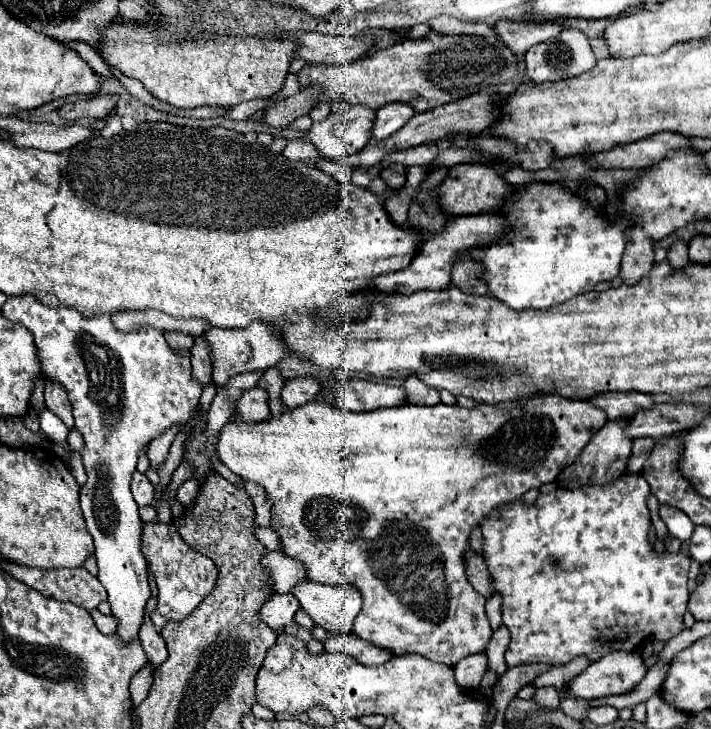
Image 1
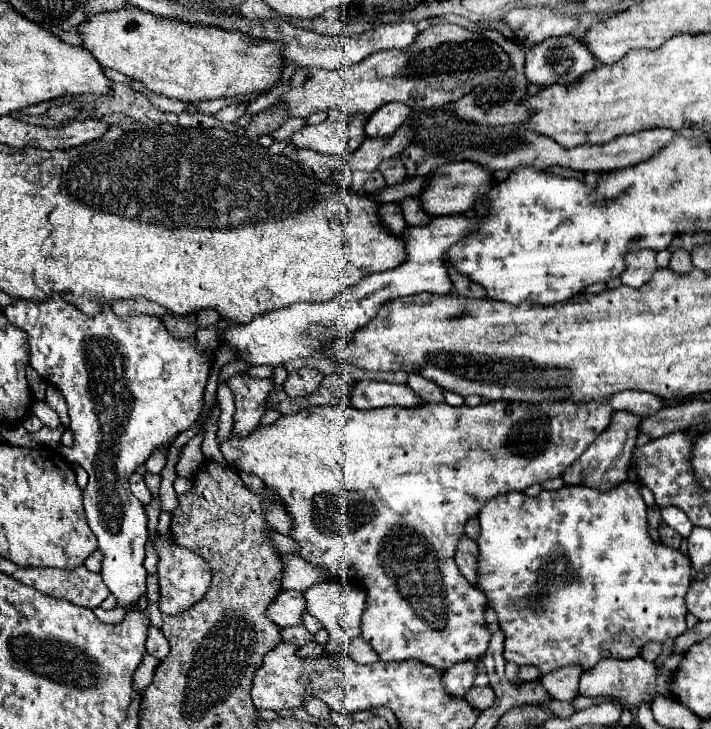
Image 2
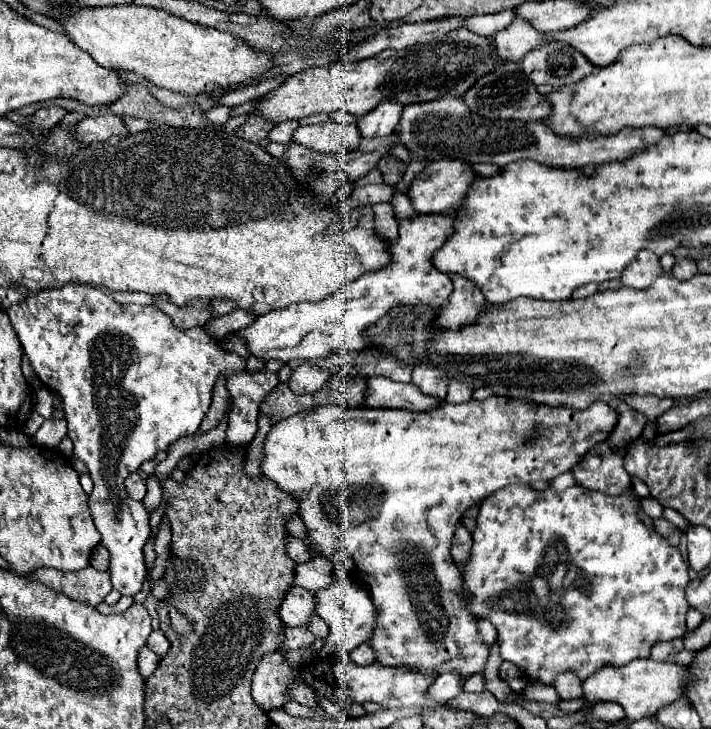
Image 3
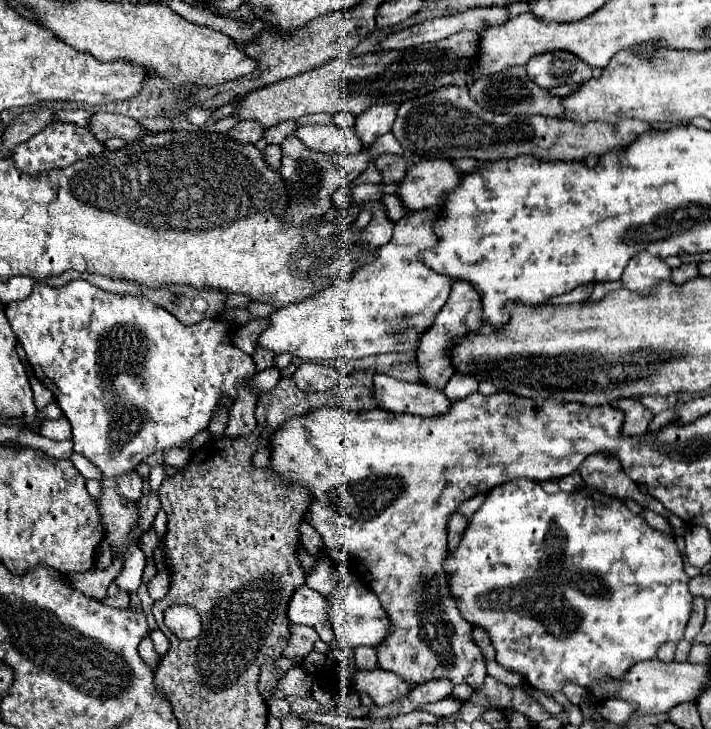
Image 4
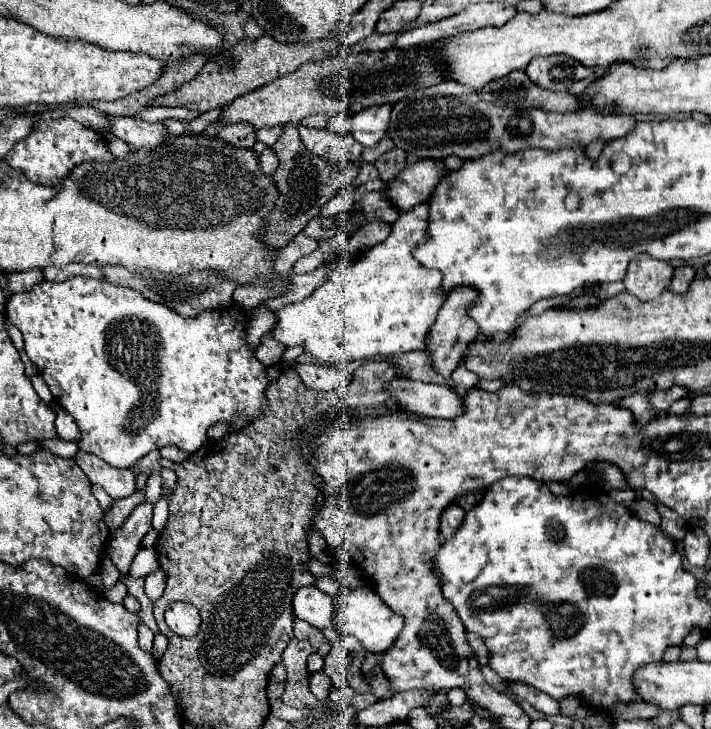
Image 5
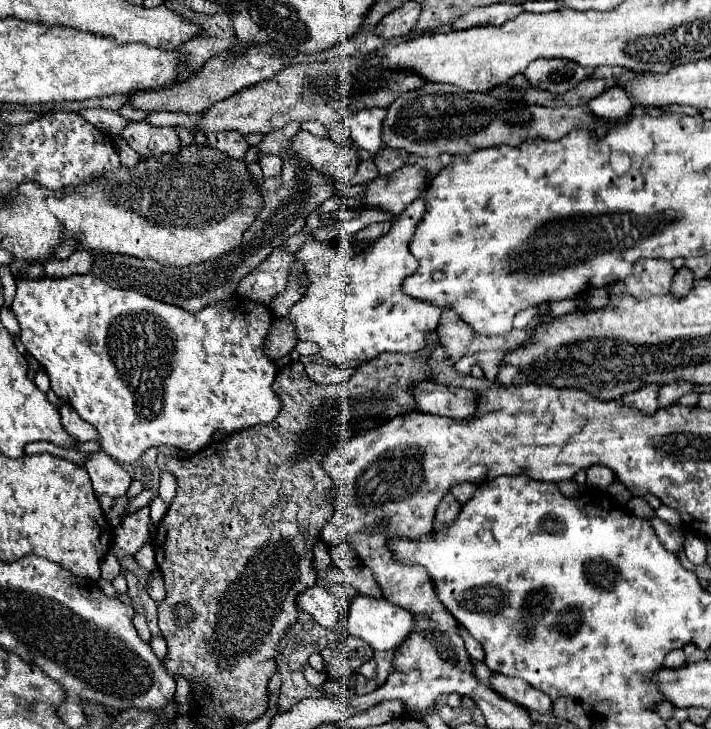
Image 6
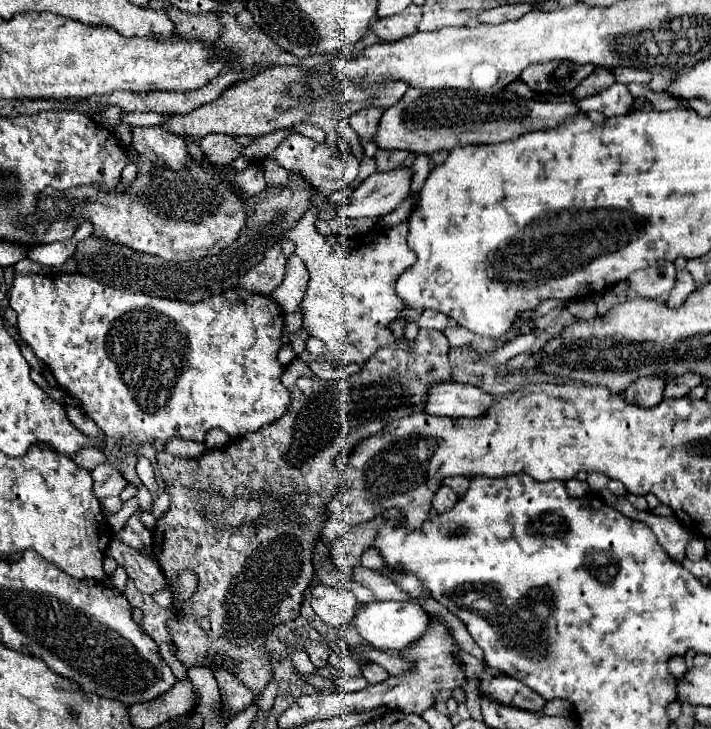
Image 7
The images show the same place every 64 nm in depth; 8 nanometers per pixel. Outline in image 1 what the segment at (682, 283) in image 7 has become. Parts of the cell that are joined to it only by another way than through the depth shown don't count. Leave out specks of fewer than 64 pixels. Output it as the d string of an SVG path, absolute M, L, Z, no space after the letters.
M676 240L670 250L668 250L668 262L674 266L674 268L684 268L684 264L688 264L688 246L684 240Z

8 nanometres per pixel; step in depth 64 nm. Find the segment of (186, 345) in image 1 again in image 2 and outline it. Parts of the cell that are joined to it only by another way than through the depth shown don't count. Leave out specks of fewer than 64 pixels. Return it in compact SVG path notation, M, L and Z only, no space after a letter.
M166 316L166 330L176 336L176 340L188 340L196 334L196 318L194 316Z

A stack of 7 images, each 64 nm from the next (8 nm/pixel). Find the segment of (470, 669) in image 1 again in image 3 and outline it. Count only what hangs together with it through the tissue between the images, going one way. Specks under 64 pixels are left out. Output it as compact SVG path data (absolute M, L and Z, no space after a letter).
M444 672L432 684L432 698L436 702L446 702L446 700L462 694L462 686L464 686L462 676L458 676L456 672Z

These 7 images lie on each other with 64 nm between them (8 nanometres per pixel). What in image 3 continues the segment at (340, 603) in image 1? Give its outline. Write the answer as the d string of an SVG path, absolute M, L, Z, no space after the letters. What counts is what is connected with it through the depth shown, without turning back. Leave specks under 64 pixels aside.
M338 580L332 586L314 592L314 612L328 624L330 632L326 638L324 648L318 652L320 658L326 658L330 654L338 652L352 652L362 642L370 640L372 628L374 628L374 606L370 600L370 592L366 586L354 584L350 580Z

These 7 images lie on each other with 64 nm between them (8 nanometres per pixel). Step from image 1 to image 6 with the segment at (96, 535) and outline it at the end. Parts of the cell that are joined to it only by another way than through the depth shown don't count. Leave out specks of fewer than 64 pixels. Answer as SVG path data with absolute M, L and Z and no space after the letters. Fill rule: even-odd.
M70 276L70 278L40 278L40 280L18 280L18 290L12 302L12 312L20 324L20 340L26 348L26 352L38 360L38 364L44 368L44 372L50 378L50 388L54 390L54 394L68 402L72 410L78 412L78 416L88 422L90 426L94 426L94 430L98 432L98 438L94 440L102 452L106 452L112 460L120 462L120 464L134 464L142 452L146 452L152 446L176 446L180 450L186 452L198 452L200 448L204 448L206 444L210 444L210 436L216 430L224 430L224 432L238 432L256 424L264 424L276 418L278 410L280 410L280 400L276 398L276 394L272 392L272 382L276 376L276 364L270 362L264 354L262 354L262 344L264 338L268 334L268 328L272 324L272 316L270 312L256 302L244 300L240 296L232 296L228 300L216 302L214 306L208 306L200 312L184 312L182 308L152 300L148 296L142 296L140 292L134 290L122 290L122 288L110 288L108 284L104 284L102 280L98 280L96 276ZM151 544L144 545L134 558L136 558L136 564L146 572L154 572L158 568L156 566L155 552Z

